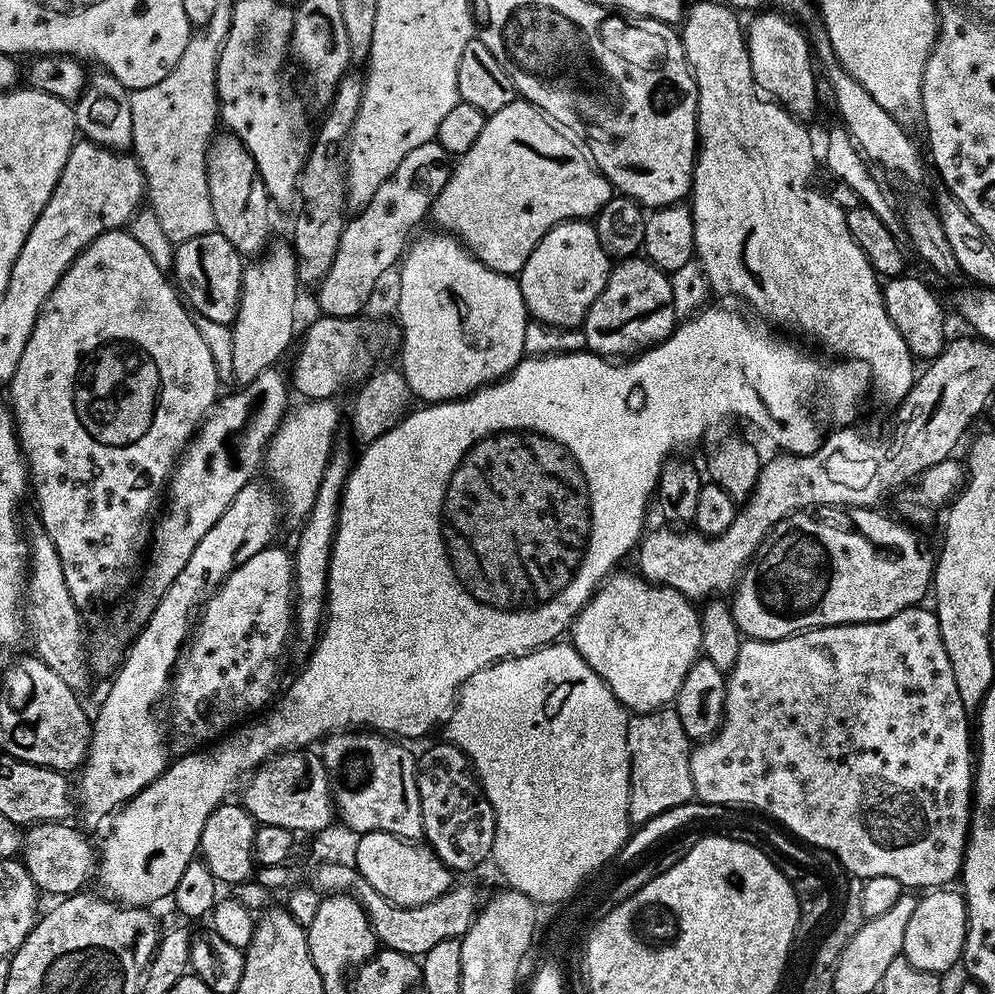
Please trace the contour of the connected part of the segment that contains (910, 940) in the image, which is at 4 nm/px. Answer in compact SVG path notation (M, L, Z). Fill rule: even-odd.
M932 890L921 895L916 901L916 909L906 925L903 955L918 970L930 970L945 974L961 963L964 954L964 939L968 929L968 907L959 891ZM924 896L924 897L923 897Z

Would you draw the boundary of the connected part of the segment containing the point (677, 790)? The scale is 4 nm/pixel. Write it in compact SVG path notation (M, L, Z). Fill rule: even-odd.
M665 706L663 708L655 708L652 712L638 712L629 715L628 718L628 757L630 758L630 790L628 791L628 823L632 826L639 826L650 822L654 818L658 818L658 814L666 814L666 810L674 810L683 804L693 803L696 791L694 790L694 782L690 778L690 754L692 748L686 730L682 730L682 718L678 718L675 707Z

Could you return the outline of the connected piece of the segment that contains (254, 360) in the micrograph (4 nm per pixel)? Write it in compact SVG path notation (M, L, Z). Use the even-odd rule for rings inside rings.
M287 239L285 240L280 240L277 244L276 241L269 243L268 247L244 269L236 319L230 325L233 336L234 356L234 376L232 380L240 386L251 384L253 380L258 378L258 374L262 374L262 370L273 367L277 363L276 359L288 347L291 349L294 344L292 331L296 328L297 256L293 245Z

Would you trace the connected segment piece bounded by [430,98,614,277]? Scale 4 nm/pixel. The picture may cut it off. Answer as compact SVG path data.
M517 98L485 119L482 134L478 134L474 146L455 161L446 186L442 186L432 204L430 220L440 227L437 229L455 236L487 268L515 277L526 266L526 258L530 258L534 246L554 226L567 220L595 218L613 197L612 184L596 171L585 149L540 109Z

